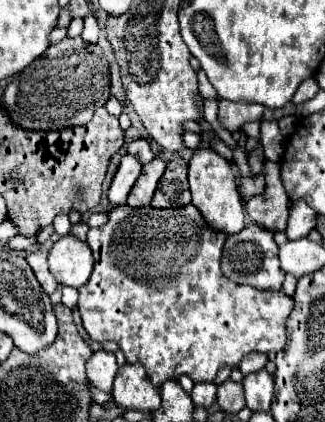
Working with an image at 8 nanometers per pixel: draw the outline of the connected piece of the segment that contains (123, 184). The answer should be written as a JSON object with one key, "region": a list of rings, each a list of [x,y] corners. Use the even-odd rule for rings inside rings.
{"region":[[[132,155],[122,157],[120,167],[118,167],[118,171],[112,179],[110,191],[108,191],[108,201],[112,207],[126,205],[126,197],[130,195],[130,189],[140,175],[140,169],[142,169],[142,165],[138,163],[138,159],[134,159]]]}

